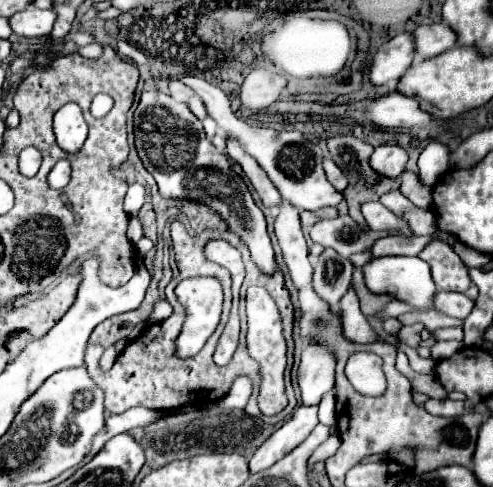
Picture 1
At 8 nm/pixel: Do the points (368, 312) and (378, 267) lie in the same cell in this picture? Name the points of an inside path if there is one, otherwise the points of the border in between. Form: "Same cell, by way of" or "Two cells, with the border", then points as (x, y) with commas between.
Two cells, with the border (362, 269), (365, 284), (367, 285), (367, 288), (371, 290), (371, 292), (375, 292), (375, 294), (388, 294), (394, 296), (394, 299)

